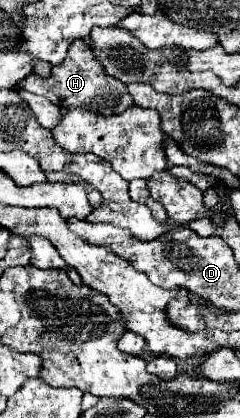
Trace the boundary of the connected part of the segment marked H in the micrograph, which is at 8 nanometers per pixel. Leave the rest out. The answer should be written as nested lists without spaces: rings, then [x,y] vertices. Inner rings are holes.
[[[81,39],[73,41],[73,47],[69,47],[69,51],[67,51],[65,63],[53,67],[49,77],[39,77],[37,73],[31,73],[17,87],[31,91],[35,95],[43,95],[61,109],[81,107],[81,109],[91,111],[91,113],[101,115],[101,117],[119,115],[119,113],[123,113],[123,111],[127,111],[129,107],[135,105],[133,97],[127,91],[127,85],[109,77],[105,73],[103,65],[95,59],[93,51],[89,51],[89,47],[85,47],[85,41],[81,41]]]

